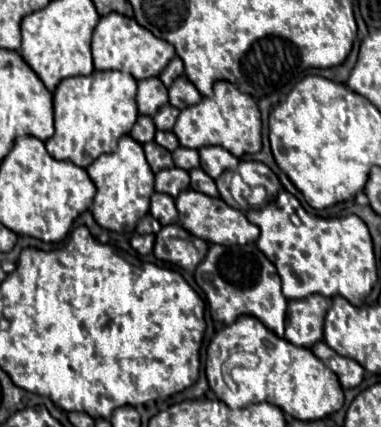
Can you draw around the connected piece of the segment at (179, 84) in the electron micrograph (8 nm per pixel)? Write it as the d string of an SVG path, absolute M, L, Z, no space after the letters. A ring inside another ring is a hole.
M179 76L179 78L173 82L173 86L169 88L169 102L171 102L175 108L179 108L179 110L183 110L183 108L187 108L187 106L191 106L191 104L197 104L199 100L201 100L201 94L199 94L197 88L189 82L187 76Z

